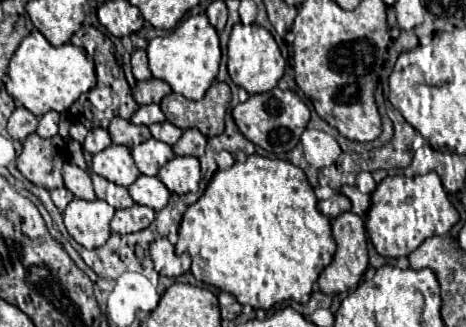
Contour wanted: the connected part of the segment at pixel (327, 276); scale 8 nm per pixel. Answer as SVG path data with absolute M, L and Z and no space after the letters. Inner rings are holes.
M348 211L344 215L338 215L332 221L332 231L334 231L334 241L336 241L336 253L334 253L332 263L318 277L320 291L326 293L326 295L336 295L336 293L354 289L358 285L358 281L362 279L366 267L368 267L368 249L366 249L364 221L356 213Z

